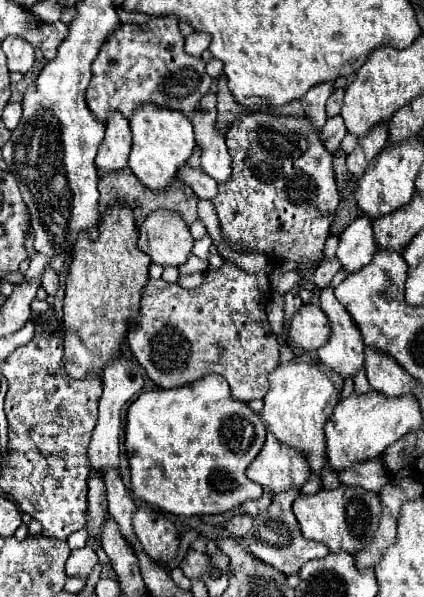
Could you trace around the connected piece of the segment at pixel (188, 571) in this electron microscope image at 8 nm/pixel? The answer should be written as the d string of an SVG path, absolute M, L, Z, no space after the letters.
M192 549L192 551L188 551L186 559L180 563L180 569L184 571L184 575L186 575L188 579L200 579L200 577L204 577L204 575L210 575L212 565L210 565L210 561L208 561L208 555L198 553L198 551Z

